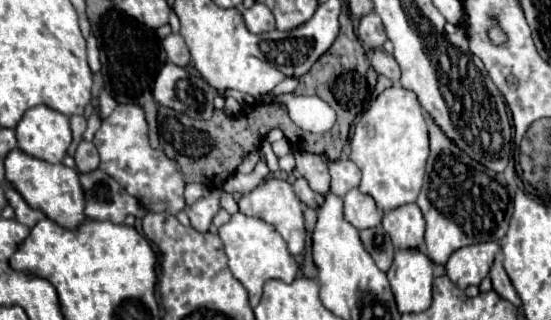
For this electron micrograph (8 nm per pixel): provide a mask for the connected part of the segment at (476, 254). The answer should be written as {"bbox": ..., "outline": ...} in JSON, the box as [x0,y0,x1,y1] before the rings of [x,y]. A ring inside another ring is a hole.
{"bbox":[445,241,499,289],"outline":[[[491,241],[457,249],[445,263],[447,277],[459,289],[467,289],[469,285],[479,285],[481,279],[487,277],[497,251],[499,251],[499,245]]]}

